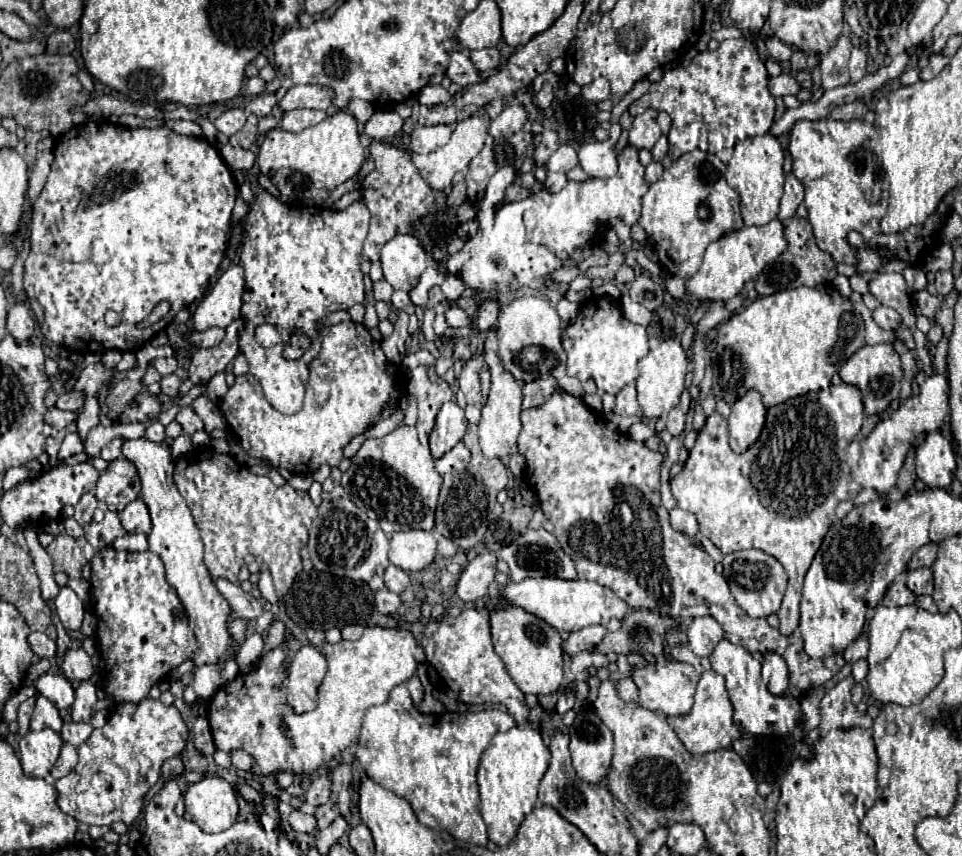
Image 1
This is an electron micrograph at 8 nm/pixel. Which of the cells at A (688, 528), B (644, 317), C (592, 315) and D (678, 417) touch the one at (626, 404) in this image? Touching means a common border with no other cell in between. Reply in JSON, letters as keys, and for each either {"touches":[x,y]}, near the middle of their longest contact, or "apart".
{"A":"apart","B":"apart","C":{"touches":[624,386]},"D":"apart"}

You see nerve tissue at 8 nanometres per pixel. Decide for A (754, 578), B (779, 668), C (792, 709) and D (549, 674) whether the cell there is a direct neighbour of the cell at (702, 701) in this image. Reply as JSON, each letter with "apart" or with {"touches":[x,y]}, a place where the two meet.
{"A":"apart","B":"apart","C":{"touches":[729,700]},"D":"apart"}

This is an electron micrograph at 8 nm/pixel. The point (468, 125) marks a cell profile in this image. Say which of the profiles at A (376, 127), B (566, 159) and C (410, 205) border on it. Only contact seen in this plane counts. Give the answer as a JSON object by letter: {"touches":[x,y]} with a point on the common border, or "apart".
{"A":"apart","B":"apart","C":{"touches":[420,172]}}

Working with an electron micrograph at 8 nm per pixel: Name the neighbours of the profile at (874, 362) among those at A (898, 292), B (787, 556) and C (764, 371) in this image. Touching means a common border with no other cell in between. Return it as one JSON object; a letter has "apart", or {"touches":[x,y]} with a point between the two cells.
{"A":"apart","B":{"touches":[860,394]},"C":{"touches":[850,356]}}

